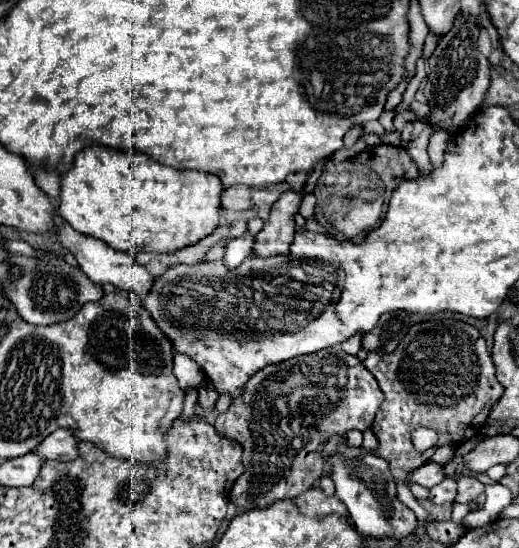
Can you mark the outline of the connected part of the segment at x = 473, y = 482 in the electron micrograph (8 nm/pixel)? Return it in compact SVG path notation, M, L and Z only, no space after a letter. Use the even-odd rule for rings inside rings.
M460 476L458 478L458 496L456 496L456 502L470 504L480 494L484 494L484 484L476 476Z

